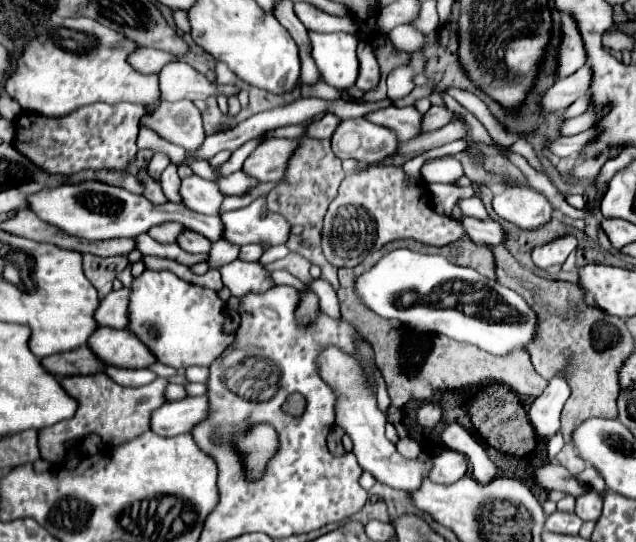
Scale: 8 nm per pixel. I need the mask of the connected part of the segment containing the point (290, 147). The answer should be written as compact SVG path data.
M267 139L245 161L243 171L261 183L279 183L287 169L291 153L295 153L297 139Z

